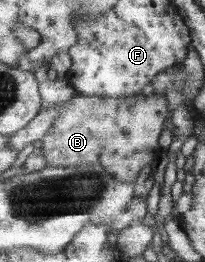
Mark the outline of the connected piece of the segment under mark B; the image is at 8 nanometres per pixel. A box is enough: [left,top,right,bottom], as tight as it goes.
[39,94,168,182]

